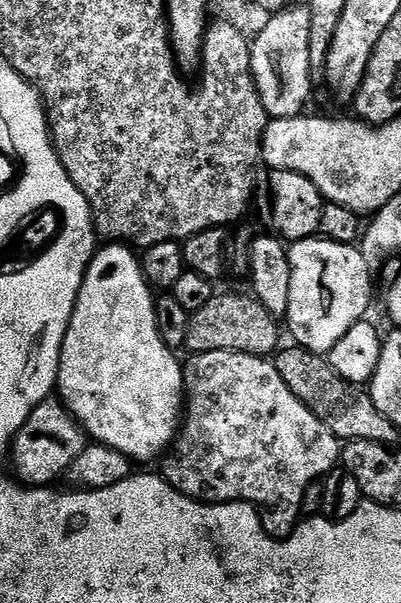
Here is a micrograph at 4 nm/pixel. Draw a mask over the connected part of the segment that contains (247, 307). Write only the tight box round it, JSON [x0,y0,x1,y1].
[184,292,281,357]

